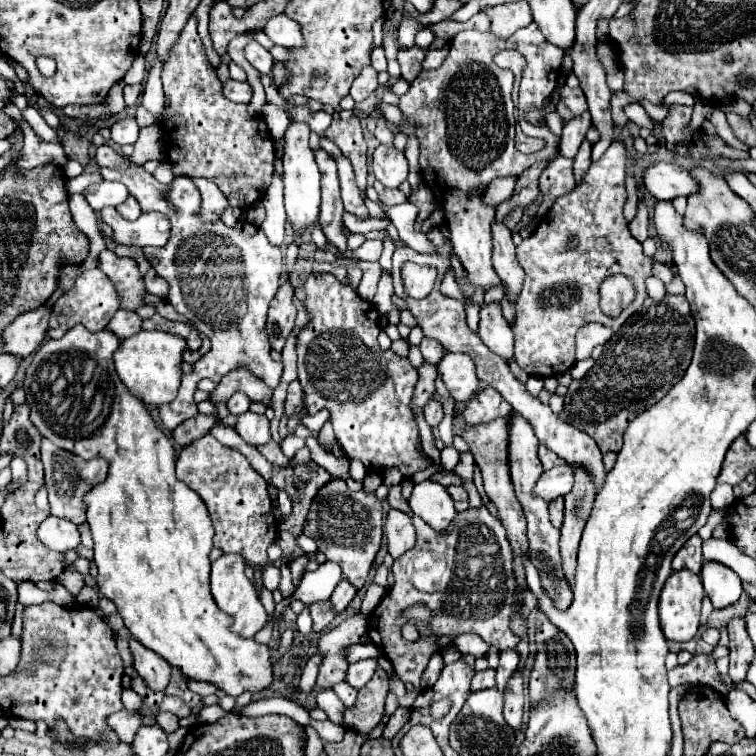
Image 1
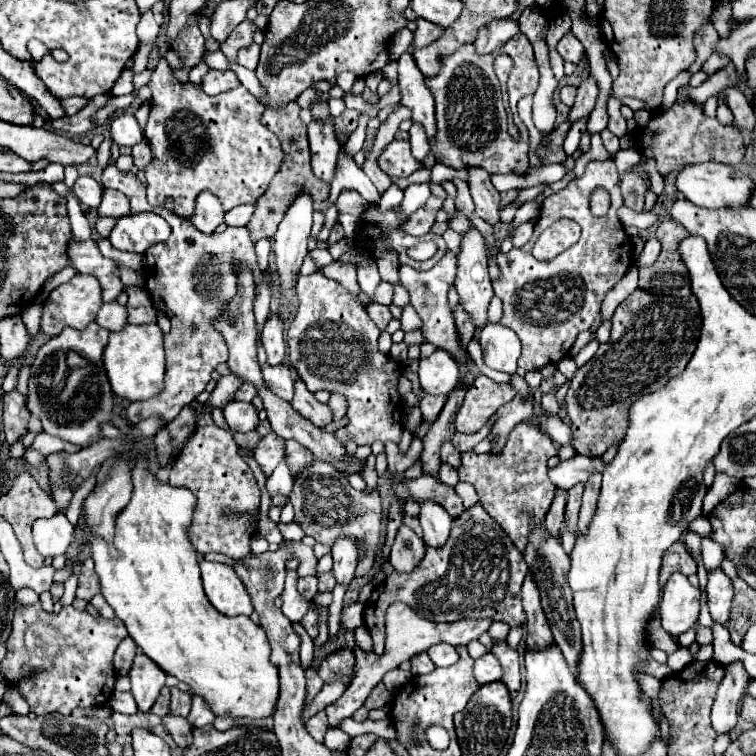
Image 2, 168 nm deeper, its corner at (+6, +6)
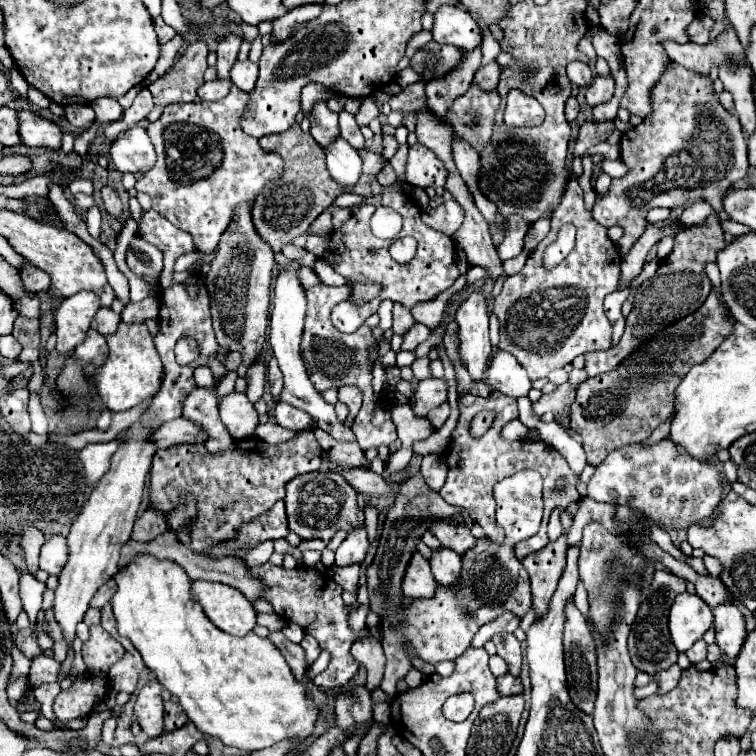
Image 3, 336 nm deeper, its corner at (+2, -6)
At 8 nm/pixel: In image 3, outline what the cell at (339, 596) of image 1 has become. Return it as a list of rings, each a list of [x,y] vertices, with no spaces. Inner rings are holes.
[[[360,528],[344,538],[344,542],[336,550],[336,566],[344,568],[350,564],[362,564],[364,556],[368,550],[368,540],[366,540],[366,530]]]

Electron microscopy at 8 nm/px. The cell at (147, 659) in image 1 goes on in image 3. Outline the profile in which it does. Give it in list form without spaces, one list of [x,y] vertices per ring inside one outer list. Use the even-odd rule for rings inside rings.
[[[152,680],[138,692],[134,704],[134,716],[150,738],[156,738],[164,732],[164,724],[162,724],[164,706],[160,694],[162,694],[162,686],[156,680]]]

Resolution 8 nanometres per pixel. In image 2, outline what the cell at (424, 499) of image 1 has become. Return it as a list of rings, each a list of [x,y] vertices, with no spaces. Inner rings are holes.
[[[426,502],[420,506],[420,524],[424,530],[424,544],[428,548],[442,548],[448,542],[452,530],[450,514],[436,502]]]

